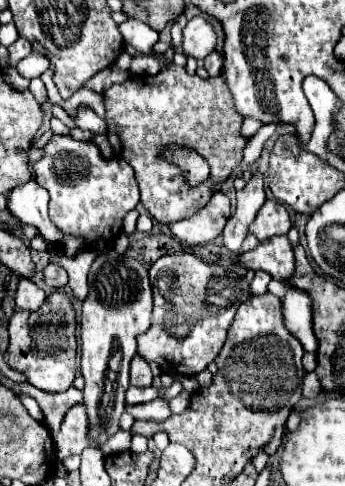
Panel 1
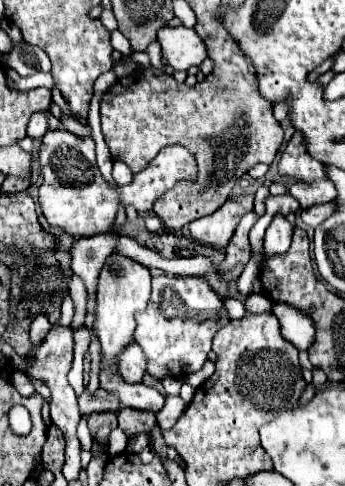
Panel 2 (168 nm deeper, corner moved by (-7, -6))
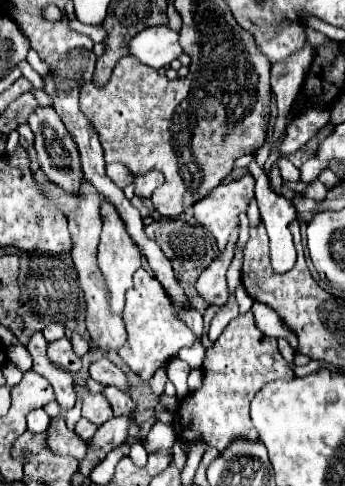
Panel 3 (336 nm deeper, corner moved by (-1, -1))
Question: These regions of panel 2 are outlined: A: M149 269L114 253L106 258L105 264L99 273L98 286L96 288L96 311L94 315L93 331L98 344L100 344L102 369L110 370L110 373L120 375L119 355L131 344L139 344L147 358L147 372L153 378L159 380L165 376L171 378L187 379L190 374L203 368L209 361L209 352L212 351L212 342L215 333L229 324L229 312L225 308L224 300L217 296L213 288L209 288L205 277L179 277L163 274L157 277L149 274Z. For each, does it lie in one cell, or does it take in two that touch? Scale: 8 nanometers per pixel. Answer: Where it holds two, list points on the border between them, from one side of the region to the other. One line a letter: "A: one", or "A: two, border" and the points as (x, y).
A: two, border (152, 278), (147, 306), (134, 315), (135, 328), (133, 336), (135, 342)

